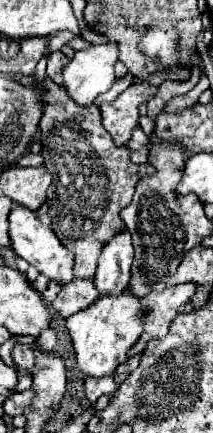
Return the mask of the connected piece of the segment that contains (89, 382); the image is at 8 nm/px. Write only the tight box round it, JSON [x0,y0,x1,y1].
[84,376,118,404]

